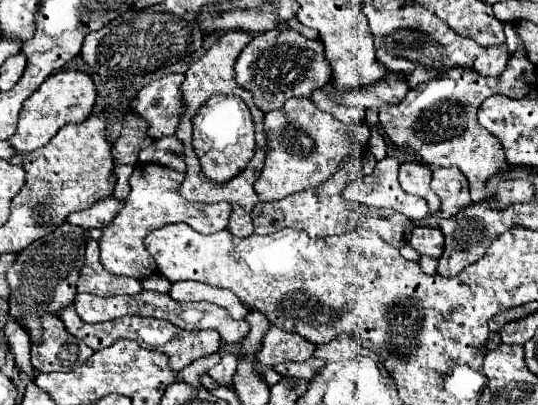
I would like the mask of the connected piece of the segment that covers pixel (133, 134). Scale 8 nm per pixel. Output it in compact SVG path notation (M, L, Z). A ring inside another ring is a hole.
M133 110L127 112L125 120L111 120L109 138L113 138L113 160L115 164L135 164L137 154L147 148L153 140L145 136L147 122L139 120Z

